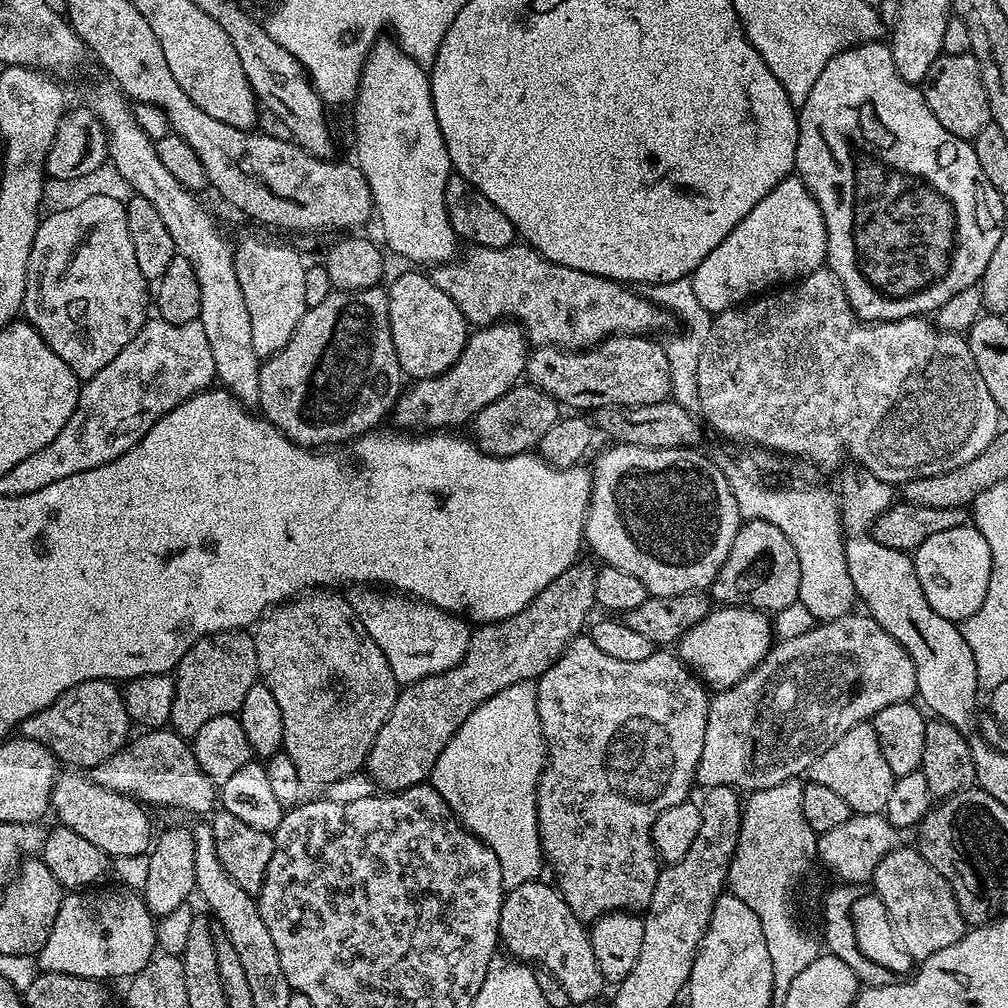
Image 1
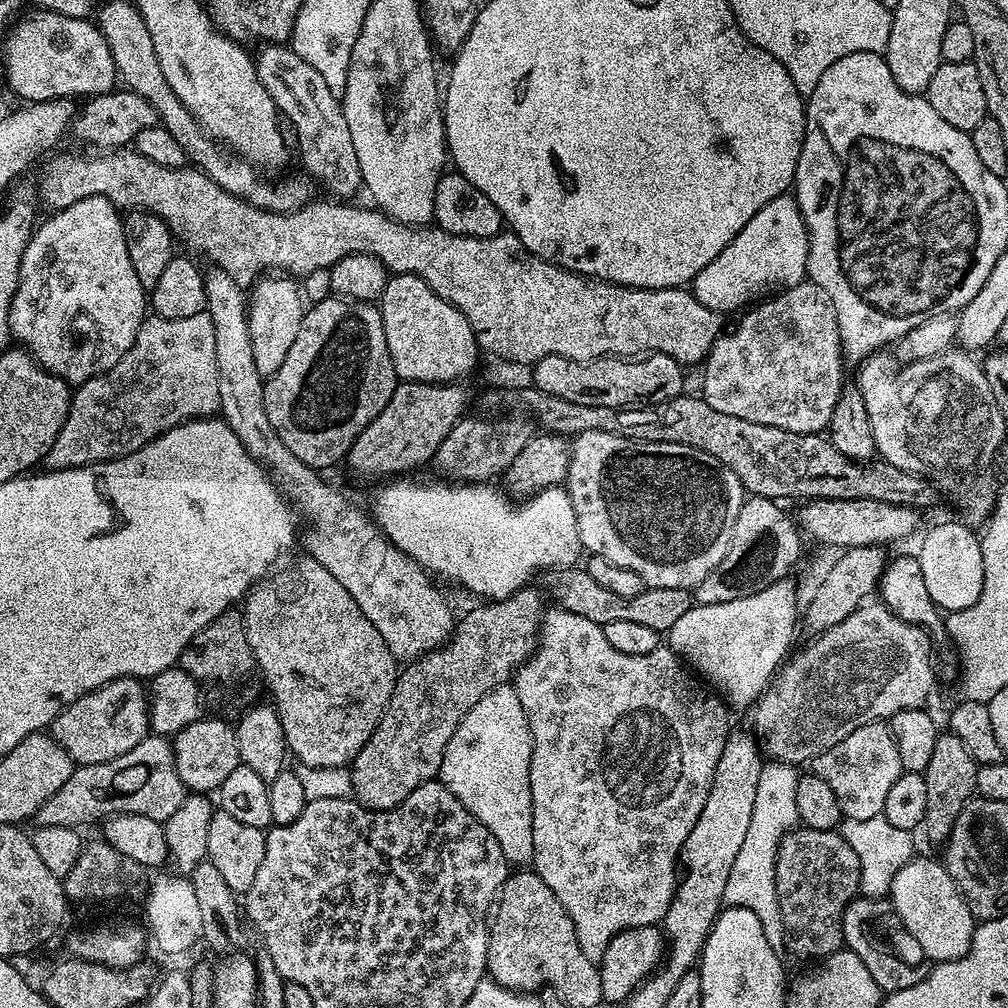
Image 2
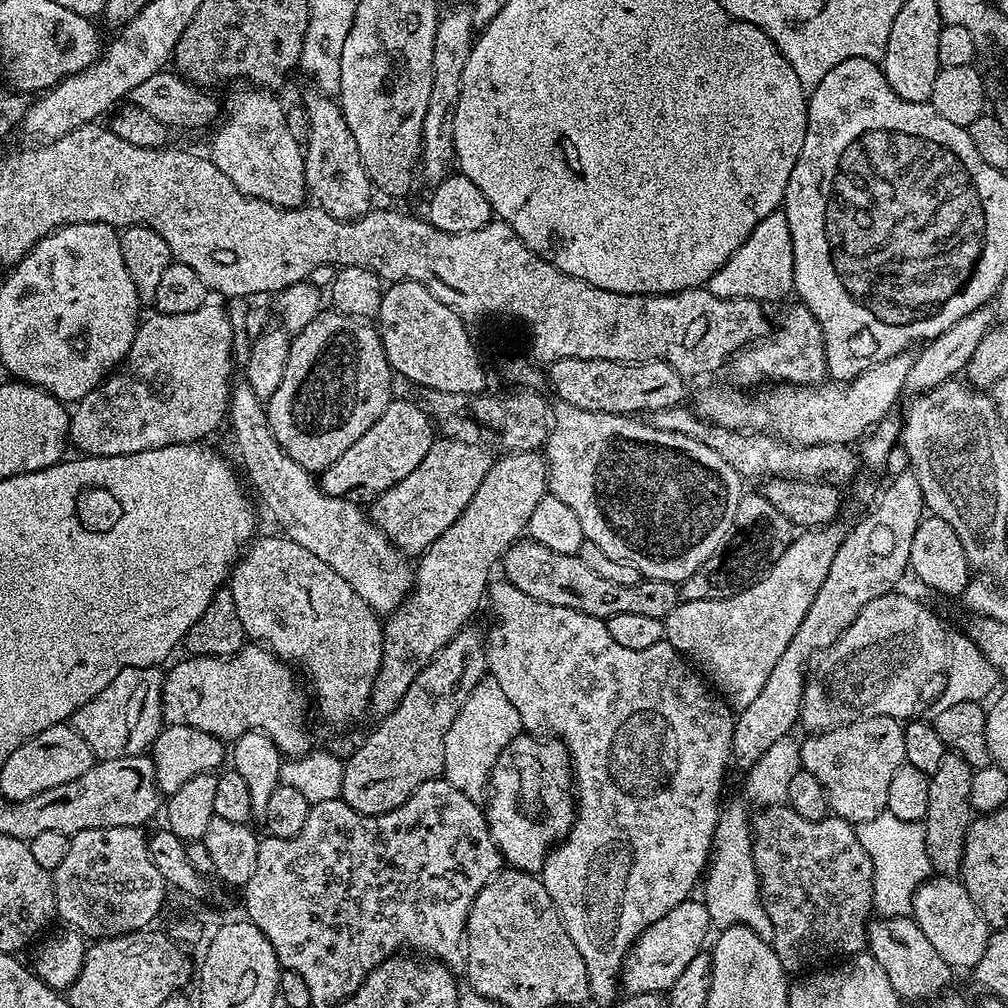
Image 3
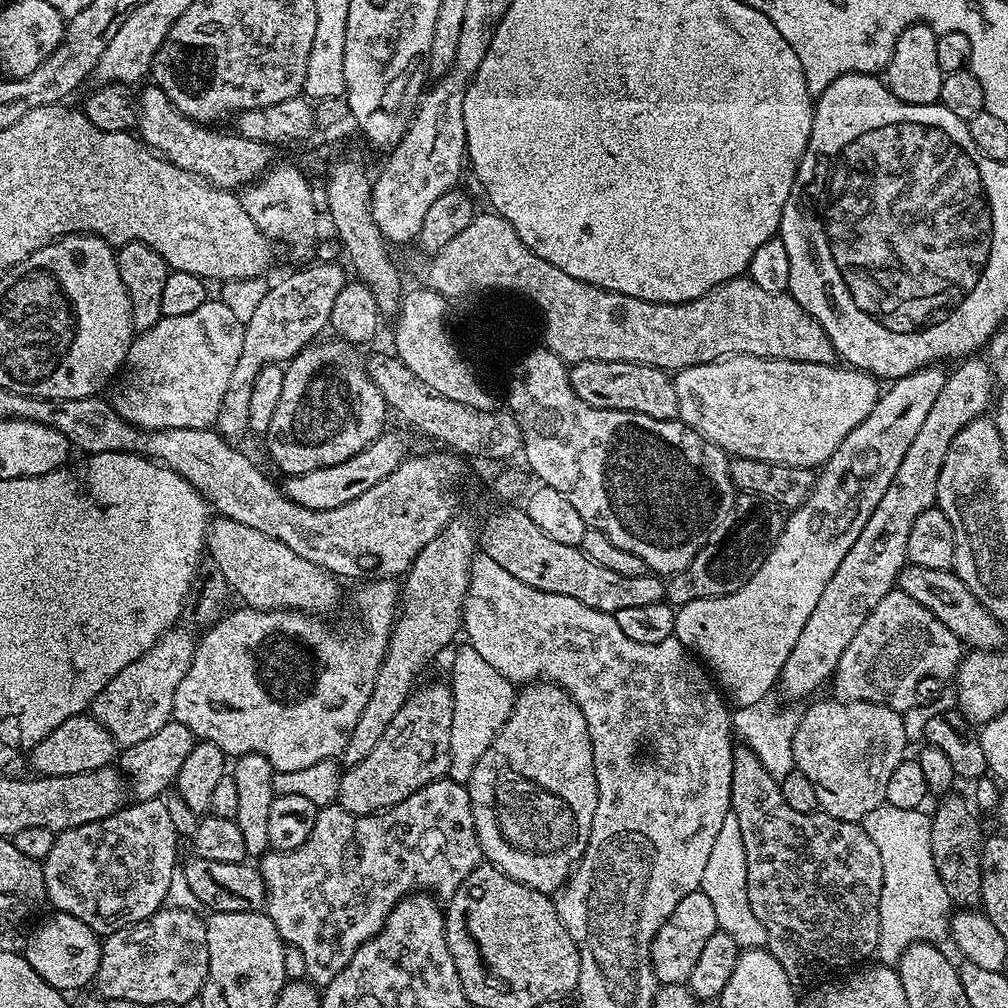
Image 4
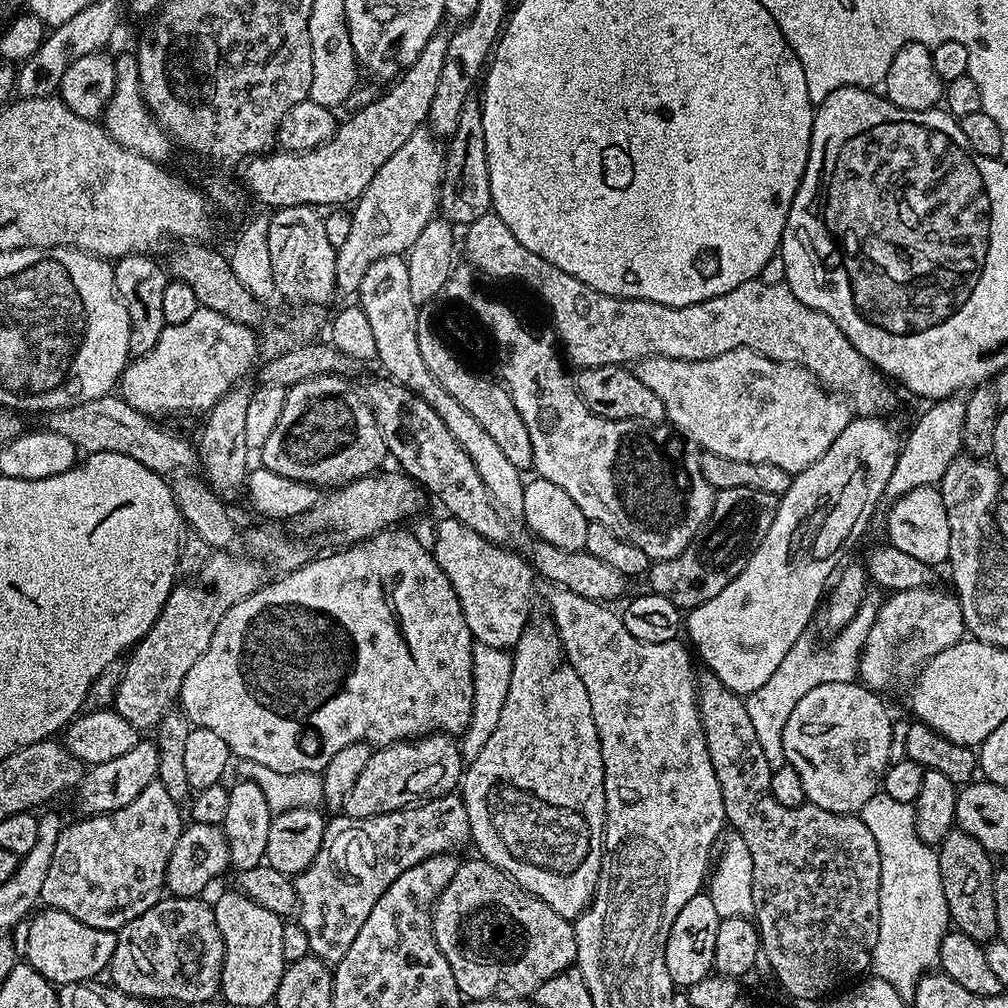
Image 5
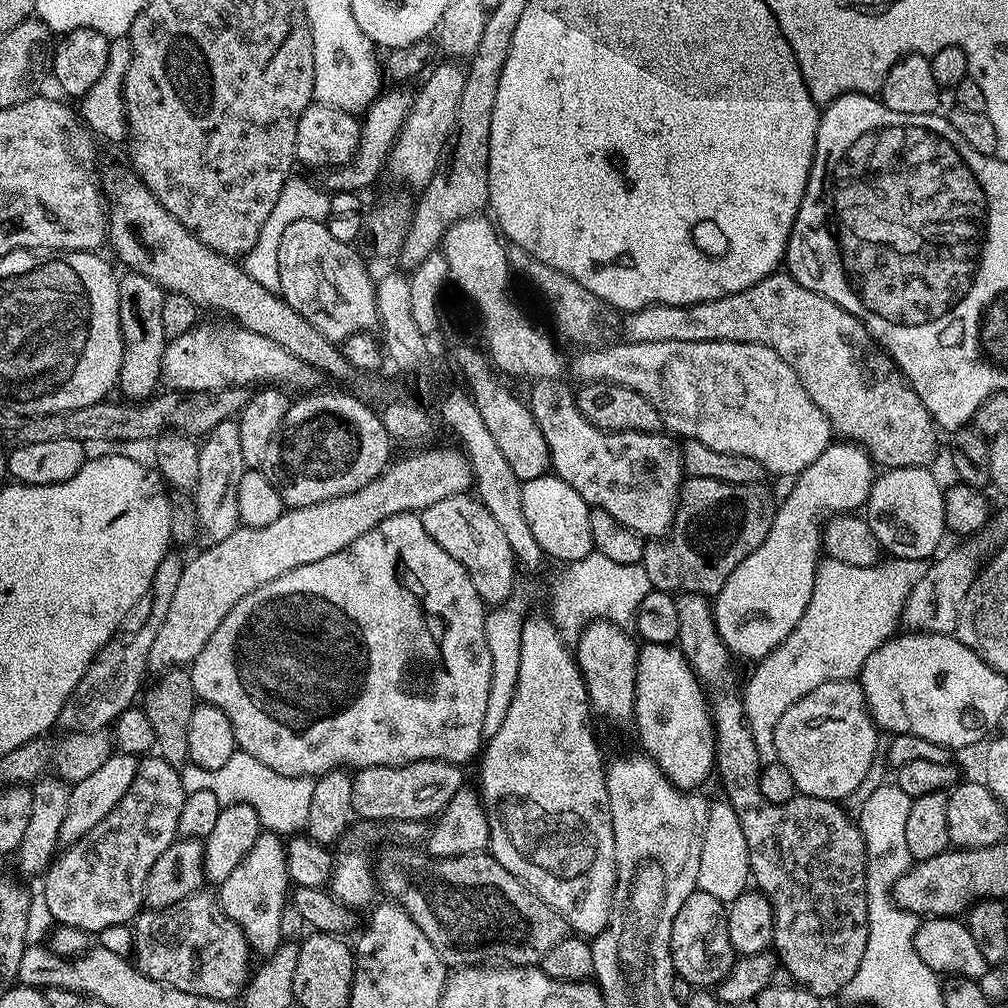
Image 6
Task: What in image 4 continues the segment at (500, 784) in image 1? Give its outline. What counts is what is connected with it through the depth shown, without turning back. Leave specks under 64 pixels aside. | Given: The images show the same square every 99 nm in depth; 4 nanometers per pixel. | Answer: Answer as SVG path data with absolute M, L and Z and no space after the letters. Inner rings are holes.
M471 646L463 647L457 650L456 657L452 660L452 680L450 679L452 721L450 722L450 766L448 767L448 776L457 780L460 784L467 785L478 758L482 758L482 754L486 754L486 750L495 738L496 732L502 730L502 726L510 718L518 692L505 676L500 674L498 670L494 670L494 666L490 666L490 662L486 662L486 658L482 658L482 654L478 654L478 650L474 650Z

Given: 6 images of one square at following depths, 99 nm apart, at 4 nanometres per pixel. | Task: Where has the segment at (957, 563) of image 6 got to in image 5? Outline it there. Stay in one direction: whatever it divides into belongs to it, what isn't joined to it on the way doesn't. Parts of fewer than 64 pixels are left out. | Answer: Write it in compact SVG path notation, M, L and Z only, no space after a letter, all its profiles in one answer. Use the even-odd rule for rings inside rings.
M929 586L918 590L902 590L891 593L885 604L881 603L876 612L874 626L870 626L870 634L866 634L866 646L860 655L859 683L873 690L888 688L892 680L899 676L915 677L920 669L934 658L934 654L942 654L950 646L965 639L966 629L962 618L962 606L959 599L951 591L943 592L940 586Z

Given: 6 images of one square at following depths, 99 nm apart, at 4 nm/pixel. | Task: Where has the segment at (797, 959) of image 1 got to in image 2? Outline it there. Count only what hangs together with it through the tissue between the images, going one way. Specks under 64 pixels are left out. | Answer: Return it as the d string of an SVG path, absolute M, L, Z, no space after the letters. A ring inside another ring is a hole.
M779 762L765 763L762 774L758 777L758 795L754 798L754 815L750 817L750 827L746 830L746 838L742 841L742 847L738 855L734 857L734 866L730 866L730 878L726 881L723 903L734 908L750 910L758 922L762 922L762 930L766 933L766 942L774 951L783 953L784 923L782 922L782 910L778 906L778 894L776 893L776 855L778 846L786 833L800 824L798 818L798 778L801 773L793 765Z

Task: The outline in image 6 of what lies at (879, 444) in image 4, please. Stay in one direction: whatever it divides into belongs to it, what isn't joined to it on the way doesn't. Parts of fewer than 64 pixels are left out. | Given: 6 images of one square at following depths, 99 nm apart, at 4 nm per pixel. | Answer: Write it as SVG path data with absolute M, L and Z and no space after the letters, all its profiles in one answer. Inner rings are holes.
M833 442L828 445L806 470L802 470L795 477L788 497L779 501L776 517L770 526L770 534L726 578L722 590L714 598L714 611L716 613L716 629L722 638L725 647L733 657L741 656L744 660L759 662L769 656L779 644L783 642L798 626L802 614L806 614L806 606L810 602L810 594L814 594L814 578L816 566L822 559L822 533L826 521L841 514L852 514L863 509L868 503L868 495L872 489L874 479L874 461L859 444L851 442Z

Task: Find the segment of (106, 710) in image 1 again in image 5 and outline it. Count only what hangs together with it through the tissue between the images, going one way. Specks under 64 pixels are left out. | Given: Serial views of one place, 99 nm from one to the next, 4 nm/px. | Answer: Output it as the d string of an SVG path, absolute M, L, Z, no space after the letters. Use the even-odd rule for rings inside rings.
M228 550L213 551L199 574L184 582L188 584L177 583L170 598L166 598L166 606L162 606L162 614L158 614L154 626L150 626L144 639L131 649L128 665L123 665L120 674L114 710L135 728L156 728L177 703L182 682L186 674L190 674L190 666L206 654L206 646L210 646L210 638L214 638L214 630L218 630L218 622L222 622L226 610L238 606L238 602L257 592L265 583L264 568L258 561L232 554Z

